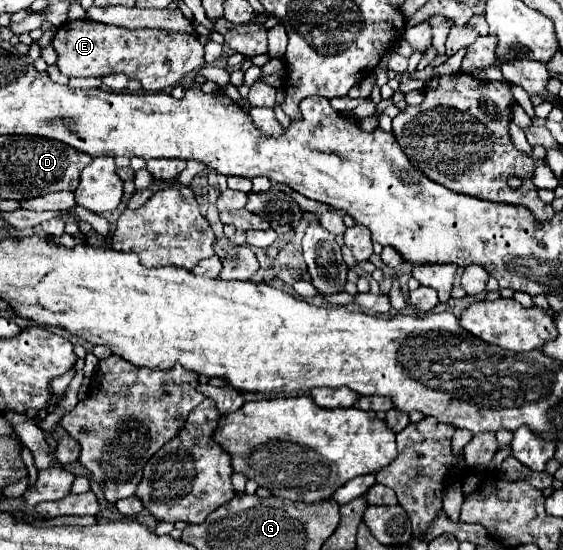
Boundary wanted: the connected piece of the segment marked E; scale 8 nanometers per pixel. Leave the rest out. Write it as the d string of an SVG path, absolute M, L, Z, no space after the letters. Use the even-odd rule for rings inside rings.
M89 18L65 22L51 46L57 52L57 68L67 78L73 76L109 76L115 72L127 78L137 78L145 92L161 92L175 86L185 74L199 70L203 60L203 44L189 32L171 30L129 30L121 26L107 26Z

